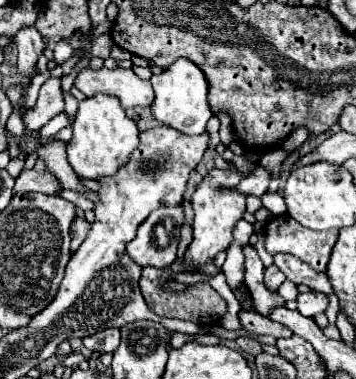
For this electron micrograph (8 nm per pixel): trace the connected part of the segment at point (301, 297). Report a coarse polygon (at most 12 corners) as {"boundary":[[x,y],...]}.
{"boundary":[[318,292],[298,294],[298,312],[314,318],[326,312],[328,296]]}

